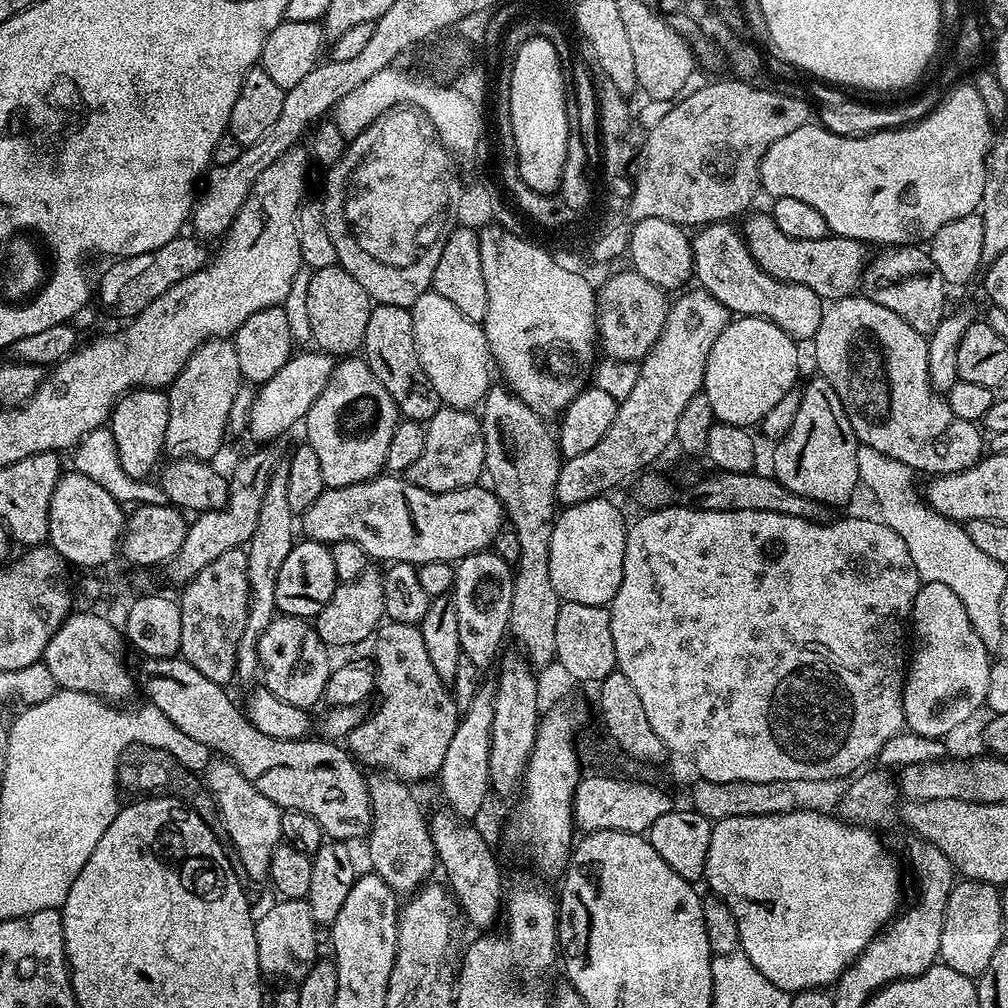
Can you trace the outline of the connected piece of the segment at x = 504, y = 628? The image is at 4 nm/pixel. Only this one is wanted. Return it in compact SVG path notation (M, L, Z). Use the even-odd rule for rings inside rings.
M485 550L483 552L475 552L474 554L470 554L466 558L462 558L458 561L454 568L456 574L456 582L452 586L451 590L451 598L454 602L454 610L458 610L458 642L460 643L460 651L463 656L466 658L470 658L470 662L474 662L474 666L478 670L485 670L484 668L488 668L497 663L498 657L501 655L502 647L500 648L500 643L503 642L504 636L509 635L510 629L508 627L508 623L510 622L510 602L514 598L514 582L512 581L514 575L514 568L509 561L502 559L495 550Z

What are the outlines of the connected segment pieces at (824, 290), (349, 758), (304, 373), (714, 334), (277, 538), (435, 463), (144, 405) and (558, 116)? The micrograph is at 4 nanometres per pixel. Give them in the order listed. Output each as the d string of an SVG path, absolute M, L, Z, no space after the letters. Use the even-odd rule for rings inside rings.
M767 211L755 212L743 217L742 235L754 262L758 262L766 274L782 282L810 286L810 290L814 290L814 294L818 294L825 302L846 298L861 287L864 268L870 259L864 241L831 234L805 240L789 238L782 234L782 230L778 230L774 218Z
M171 656L157 660L148 658L143 663L140 672L138 668L138 688L141 693L144 691L148 695L145 696L147 703L162 710L162 714L166 714L166 718L170 718L170 722L174 722L174 726L182 730L182 734L194 738L194 742L202 742L202 746L206 746L213 753L231 760L234 766L238 766L246 782L250 782L250 786L258 790L258 794L266 794L266 798L270 798L270 802L274 802L281 810L310 814L310 818L314 818L314 822L322 826L325 837L333 841L353 842L359 836L360 839L367 837L372 829L372 803L368 797L368 782L361 765L347 747L323 738L270 738L253 726L241 705L239 708L228 697L229 689L225 685L210 682L210 678L203 676L199 670L194 670L190 662Z
M311 350L312 352L297 351L270 378L266 383L259 385L255 393L252 409L248 412L247 435L252 435L256 442L276 442L283 432L288 432L296 423L303 421L307 417L310 406L326 390L326 382L330 382L332 371L335 370L337 361L329 356L327 352ZM260 392L260 393L259 393Z
M693 287L693 292L684 290L680 296L671 301L668 306L666 320L660 331L660 336L654 342L650 351L639 361L640 377L634 382L634 390L626 394L626 398L619 401L614 414L614 422L610 422L610 430L597 442L591 450L578 454L578 458L567 458L561 463L558 482L556 483L556 499L561 505L576 504L580 500L595 500L608 494L611 488L619 486L623 480L631 481L637 474L645 471L676 438L678 418L682 416L682 410L686 408L686 402L690 398L701 395L704 387L704 375L706 374L706 362L714 342L718 342L718 334L730 322L730 313L718 298L714 298L703 288Z
M277 463L270 478L270 486L266 486L266 495L262 498L262 510L258 512L258 526L254 526L254 534L246 545L248 553L248 565L246 566L246 578L248 579L248 617L246 618L246 630L242 630L242 638L238 638L238 654L236 655L235 679L257 679L260 670L258 658L258 638L270 626L270 622L276 619L278 609L274 590L278 586L278 570L282 570L282 562L286 562L286 554L290 554L294 543L294 537L288 533L288 516L290 510L290 493L286 486L290 483L287 463Z
M441 406L434 418L426 421L424 433L426 447L422 449L418 462L414 462L406 473L411 484L431 492L449 492L473 487L479 481L476 479L485 475L484 435L480 417L475 411Z
M138 387L116 401L110 417L110 429L117 442L122 469L130 478L143 480L152 476L152 467L164 452L166 422L170 422L167 391Z
M544 36L530 37L516 49L509 84L508 111L517 146L518 170L522 180L534 191L552 194L560 187L570 131L564 80L566 74L558 62L558 51Z

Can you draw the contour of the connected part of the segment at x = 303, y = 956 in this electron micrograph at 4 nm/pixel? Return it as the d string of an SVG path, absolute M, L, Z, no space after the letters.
M277 899L277 904L272 904L264 913L259 913L256 925L256 945L258 946L258 962L260 971L265 977L277 976L280 982L299 982L310 974L310 970L316 965L318 953L316 953L316 932L318 926L310 914L310 905L307 899L285 900Z

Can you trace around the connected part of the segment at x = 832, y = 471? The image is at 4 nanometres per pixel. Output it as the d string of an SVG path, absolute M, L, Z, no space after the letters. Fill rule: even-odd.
M815 378L800 392L798 414L790 422L790 430L775 445L772 468L776 481L802 498L829 506L844 504L858 491L860 483L855 450L858 445L850 418L844 412L834 386L822 378Z

